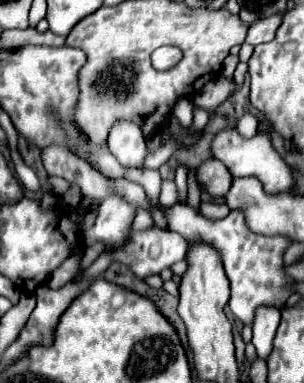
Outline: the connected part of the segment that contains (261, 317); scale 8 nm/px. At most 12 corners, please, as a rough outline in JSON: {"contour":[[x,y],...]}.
{"contour":[[259,306],[253,320],[253,346],[259,358],[273,348],[281,310]]}

